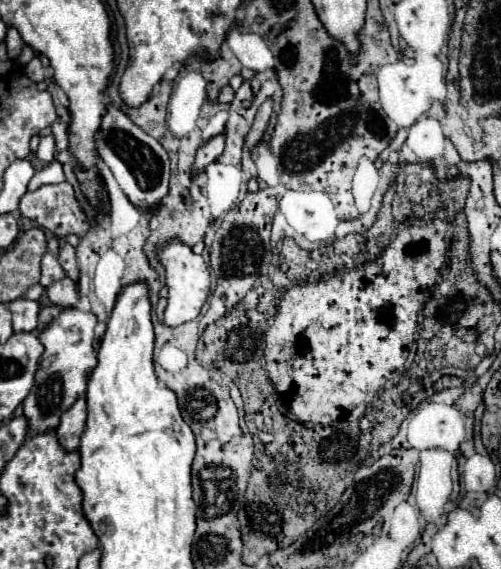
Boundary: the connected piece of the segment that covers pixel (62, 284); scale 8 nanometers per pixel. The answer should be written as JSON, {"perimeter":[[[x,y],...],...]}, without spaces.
{"perimeter":[[[69,277],[49,285],[47,287],[47,295],[49,295],[51,303],[57,305],[57,307],[75,307],[79,303],[77,285]]]}

